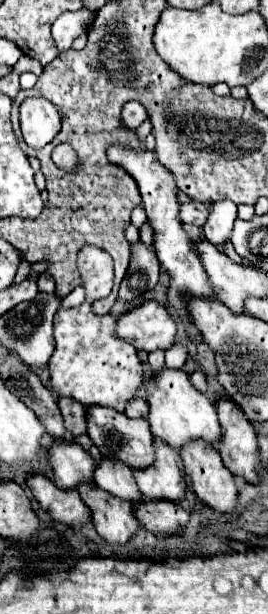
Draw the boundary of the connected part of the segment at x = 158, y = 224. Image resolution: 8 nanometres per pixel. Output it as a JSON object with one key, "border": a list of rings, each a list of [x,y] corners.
{"border":[[[138,141],[138,147],[126,147],[122,143],[114,143],[108,147],[108,159],[110,163],[122,167],[138,185],[140,189],[140,195],[142,195],[142,207],[148,215],[148,223],[154,231],[154,251],[156,251],[156,257],[160,261],[160,267],[170,275],[170,287],[168,287],[168,305],[176,311],[176,315],[182,315],[182,323],[184,323],[184,329],[186,329],[186,335],[192,343],[196,345],[204,345],[204,337],[202,333],[196,329],[192,317],[190,317],[190,309],[188,309],[188,303],[190,299],[218,299],[216,293],[214,293],[214,287],[202,267],[202,261],[198,257],[198,253],[194,251],[194,243],[190,241],[188,233],[184,231],[182,227],[182,221],[180,221],[180,201],[178,201],[178,185],[176,185],[176,179],[174,179],[174,173],[168,171],[156,151],[152,149],[146,149],[144,141]]]}

